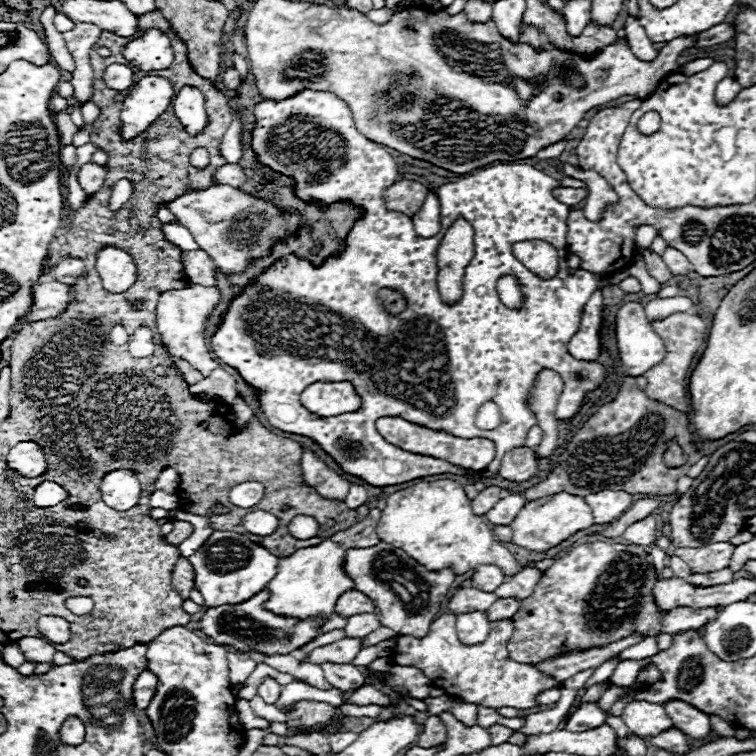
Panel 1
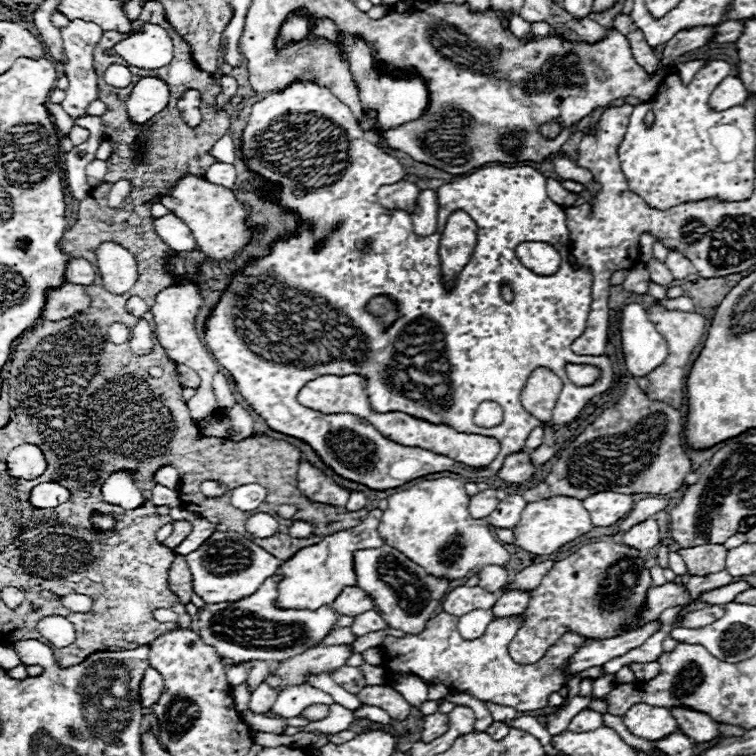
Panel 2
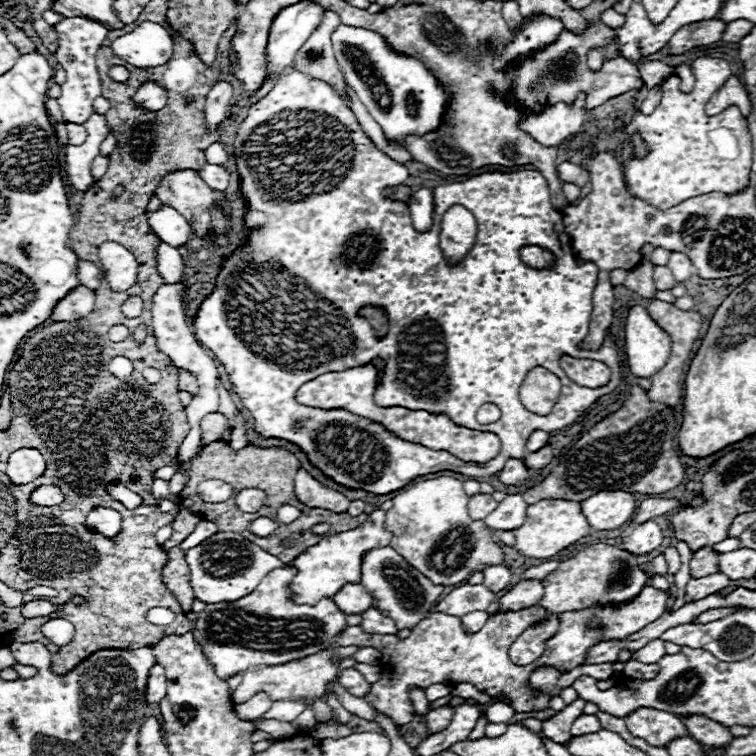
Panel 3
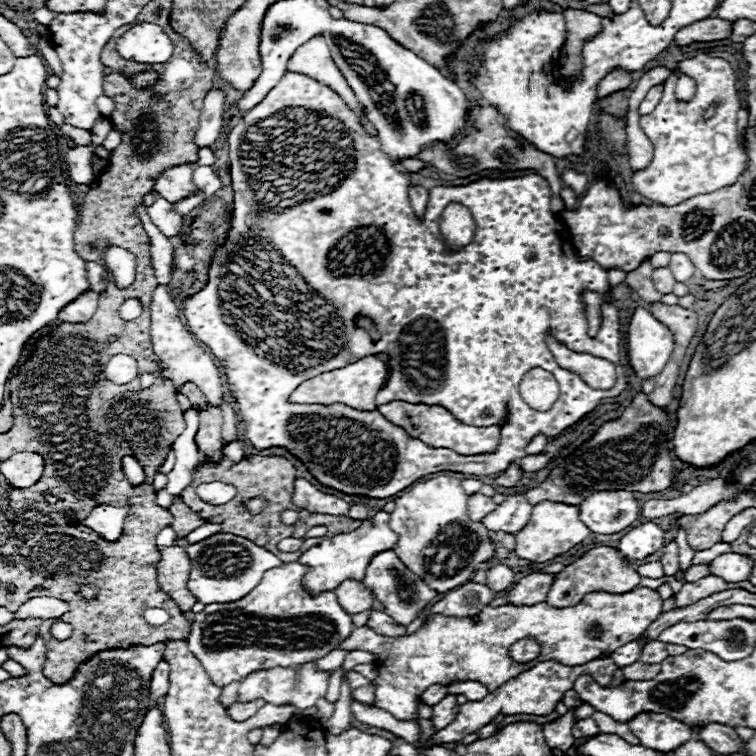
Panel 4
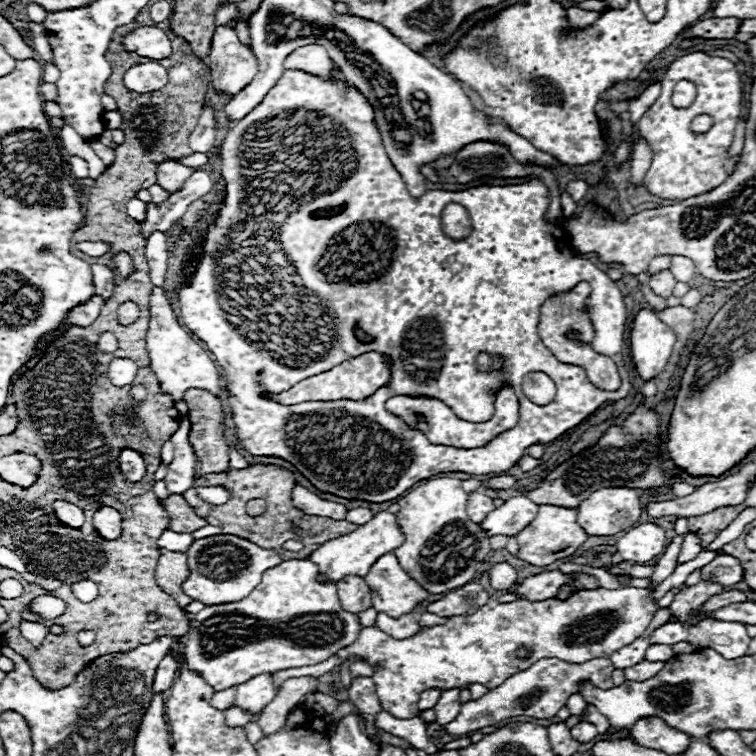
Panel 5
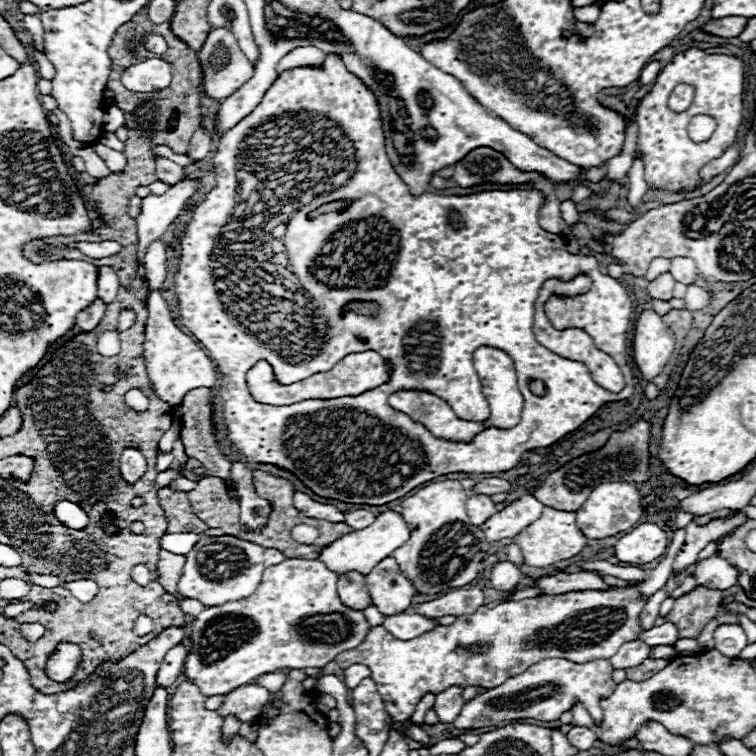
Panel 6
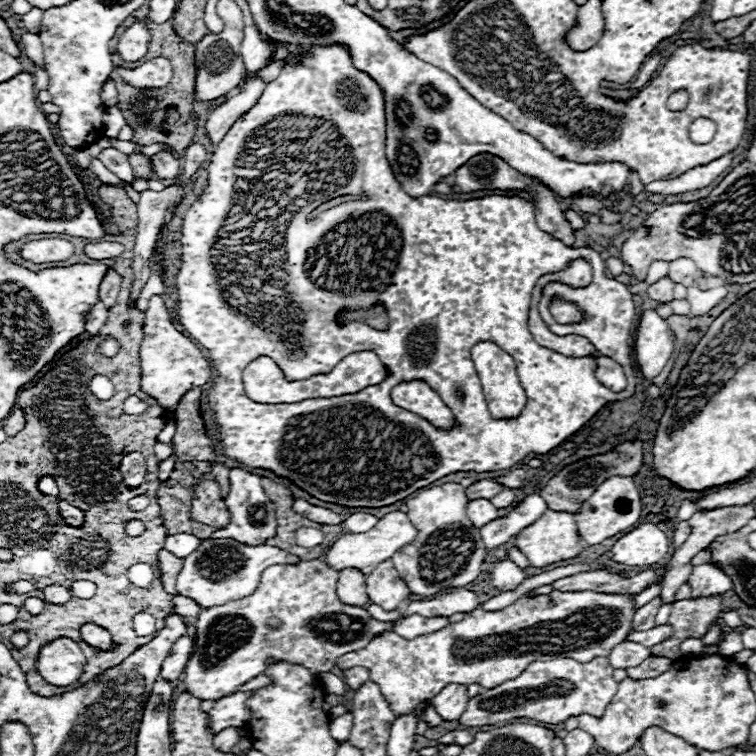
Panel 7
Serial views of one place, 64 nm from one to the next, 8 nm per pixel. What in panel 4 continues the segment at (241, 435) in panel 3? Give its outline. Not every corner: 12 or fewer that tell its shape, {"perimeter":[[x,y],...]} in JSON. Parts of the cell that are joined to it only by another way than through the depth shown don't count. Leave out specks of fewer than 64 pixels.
{"perimeter":[[244,442],[226,444],[224,452],[230,460],[244,458]]}

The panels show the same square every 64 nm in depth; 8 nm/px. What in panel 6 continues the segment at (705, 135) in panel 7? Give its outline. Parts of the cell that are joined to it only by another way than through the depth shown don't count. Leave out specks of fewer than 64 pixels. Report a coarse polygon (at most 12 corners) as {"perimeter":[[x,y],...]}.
{"perimeter":[[708,115],[695,118],[699,125],[689,124],[690,138],[697,143],[707,141],[715,130],[710,129],[713,118]]}

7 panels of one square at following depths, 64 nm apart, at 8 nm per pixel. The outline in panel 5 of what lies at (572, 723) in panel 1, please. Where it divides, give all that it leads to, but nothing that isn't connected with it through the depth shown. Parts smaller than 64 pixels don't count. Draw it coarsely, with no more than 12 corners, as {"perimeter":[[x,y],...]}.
{"perimeter":[[578,722],[570,730],[576,742],[588,744],[598,736],[596,726]]}

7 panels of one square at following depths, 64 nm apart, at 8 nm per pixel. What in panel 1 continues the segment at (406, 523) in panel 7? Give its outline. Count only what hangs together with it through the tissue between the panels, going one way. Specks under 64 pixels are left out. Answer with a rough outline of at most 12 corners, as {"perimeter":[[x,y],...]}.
{"perimeter":[[380,510],[282,558],[266,608],[330,616],[354,588],[350,548],[380,544]]}

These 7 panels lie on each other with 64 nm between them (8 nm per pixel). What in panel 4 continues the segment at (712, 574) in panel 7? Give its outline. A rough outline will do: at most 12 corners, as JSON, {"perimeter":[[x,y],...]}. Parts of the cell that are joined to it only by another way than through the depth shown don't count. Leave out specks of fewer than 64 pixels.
{"perimeter":[[734,552],[710,562],[728,584],[748,580],[752,560]]}

